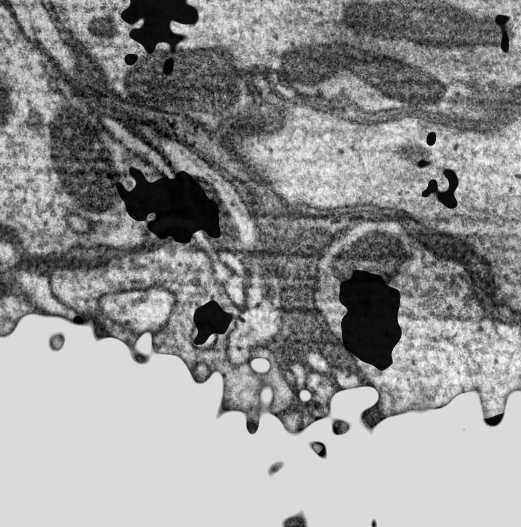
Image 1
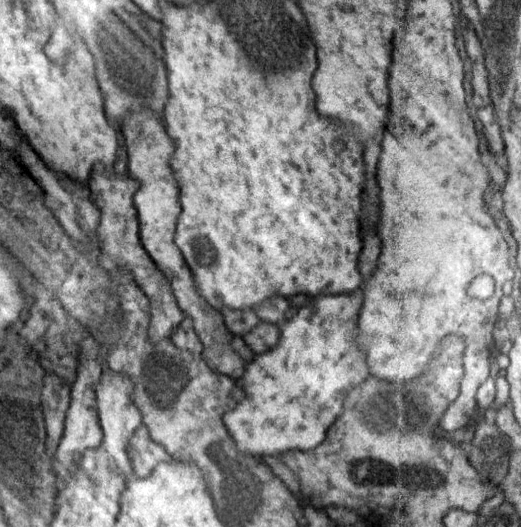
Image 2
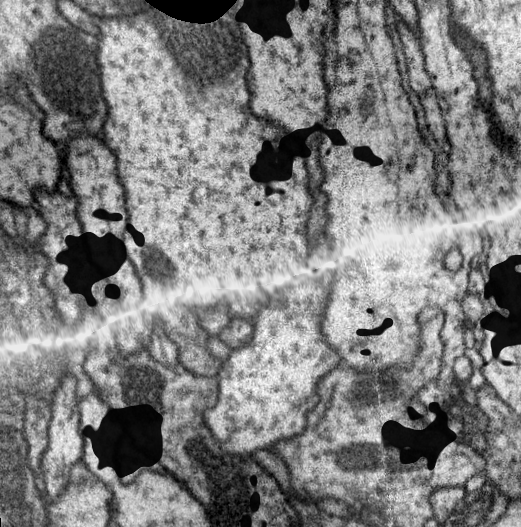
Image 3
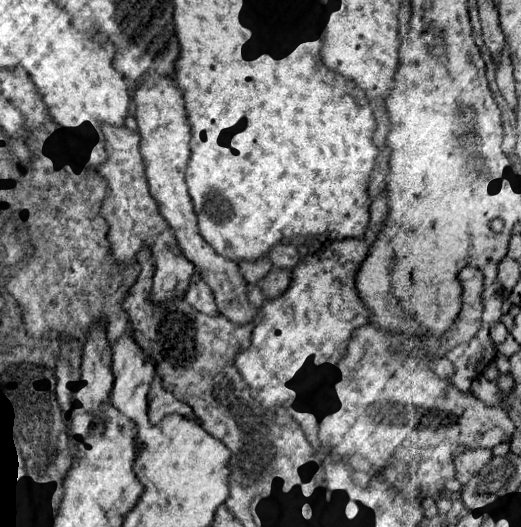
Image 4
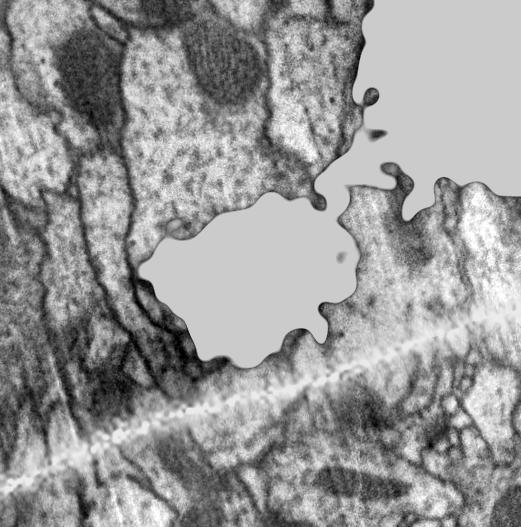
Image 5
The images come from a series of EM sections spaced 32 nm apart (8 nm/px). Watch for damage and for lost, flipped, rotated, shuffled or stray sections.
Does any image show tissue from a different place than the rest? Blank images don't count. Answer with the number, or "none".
1

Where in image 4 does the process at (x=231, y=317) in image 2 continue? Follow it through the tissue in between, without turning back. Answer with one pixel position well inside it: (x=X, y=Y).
(x=254, y=273)

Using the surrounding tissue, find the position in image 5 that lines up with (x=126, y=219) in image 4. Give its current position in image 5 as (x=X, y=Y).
(x=63, y=284)

